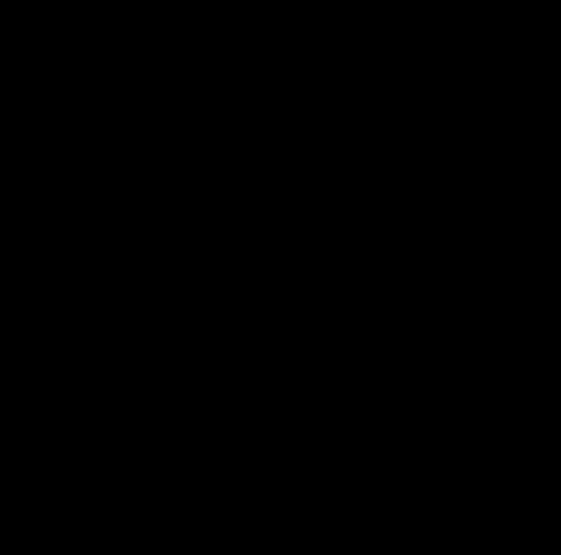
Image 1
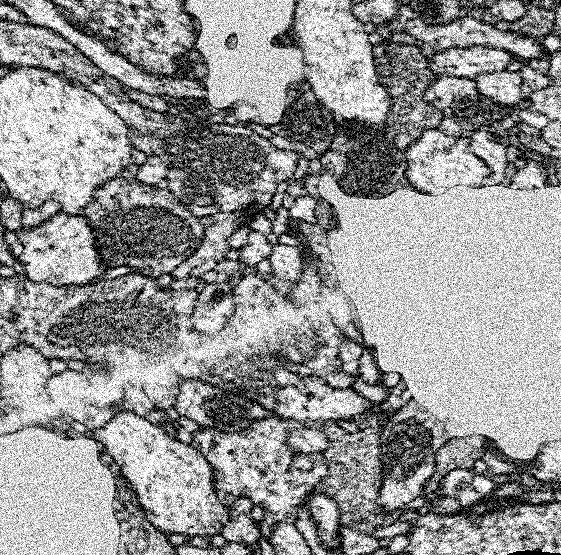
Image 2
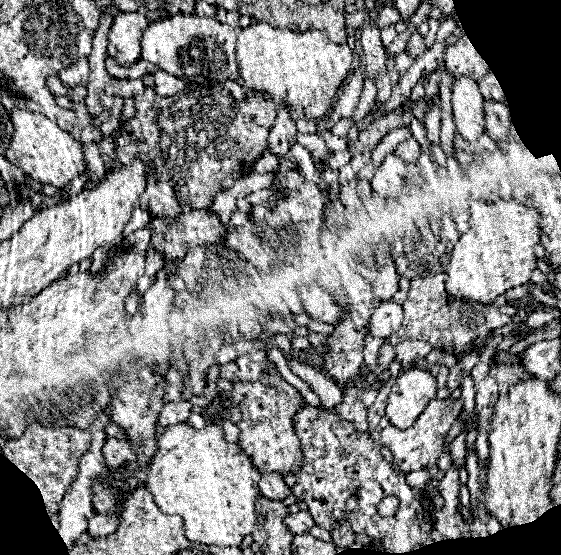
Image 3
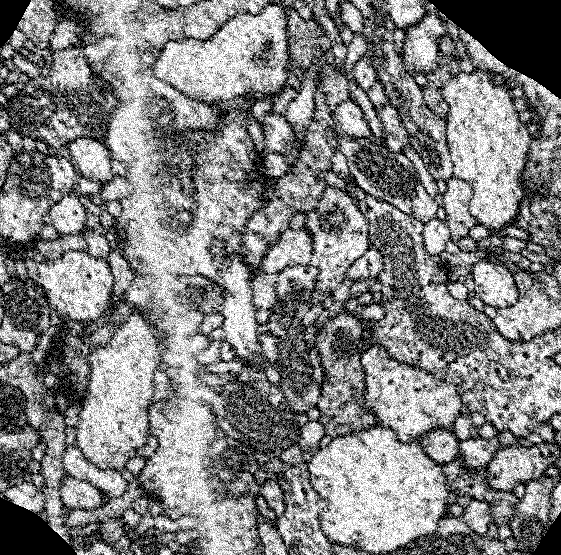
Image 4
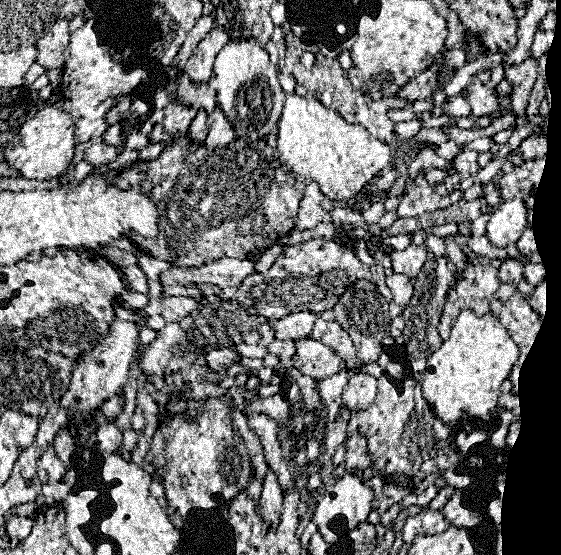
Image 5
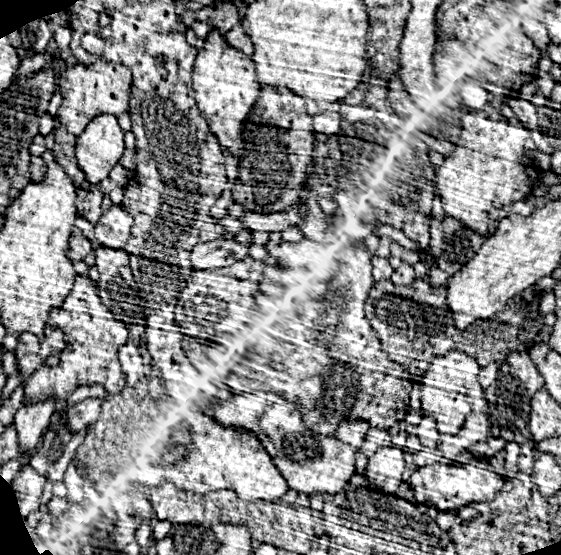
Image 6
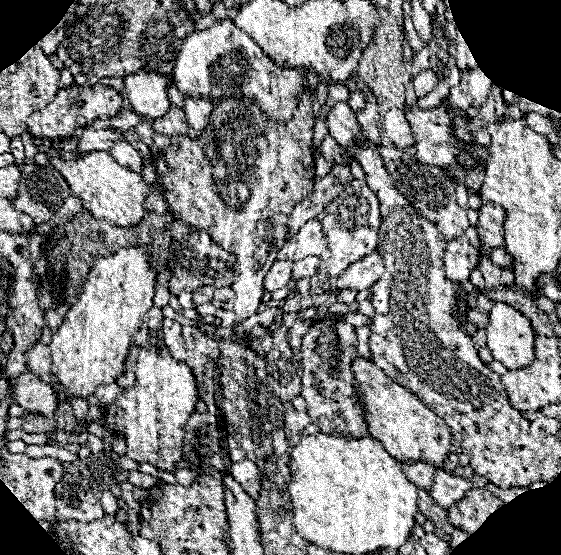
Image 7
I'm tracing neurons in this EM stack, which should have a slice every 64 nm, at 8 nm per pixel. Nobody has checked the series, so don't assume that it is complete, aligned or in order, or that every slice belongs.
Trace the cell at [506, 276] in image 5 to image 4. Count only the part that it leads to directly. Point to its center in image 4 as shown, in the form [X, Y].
[421, 53]

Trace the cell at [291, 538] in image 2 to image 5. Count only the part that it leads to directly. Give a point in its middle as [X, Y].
[504, 225]

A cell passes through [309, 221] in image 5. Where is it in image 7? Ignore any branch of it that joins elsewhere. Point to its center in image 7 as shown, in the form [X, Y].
[342, 123]

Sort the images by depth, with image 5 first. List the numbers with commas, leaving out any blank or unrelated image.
5, 3, 4, 7, 6, 2

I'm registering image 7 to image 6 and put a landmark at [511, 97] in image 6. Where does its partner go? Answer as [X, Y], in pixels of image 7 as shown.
[152, 485]

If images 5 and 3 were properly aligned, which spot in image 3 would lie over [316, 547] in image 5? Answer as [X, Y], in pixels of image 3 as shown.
[392, 437]

